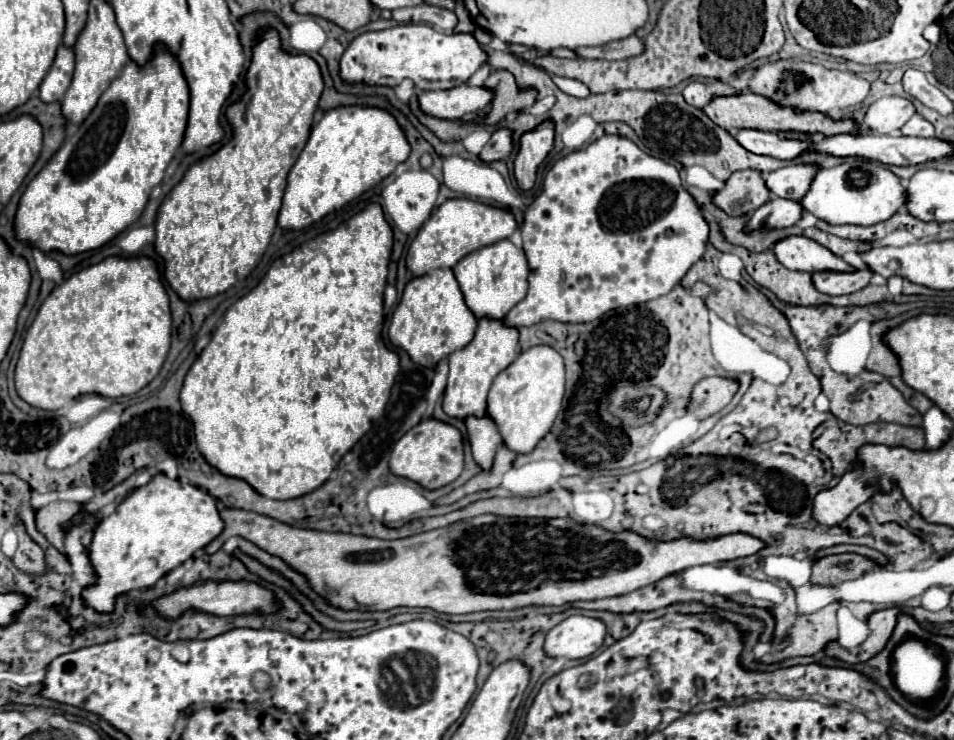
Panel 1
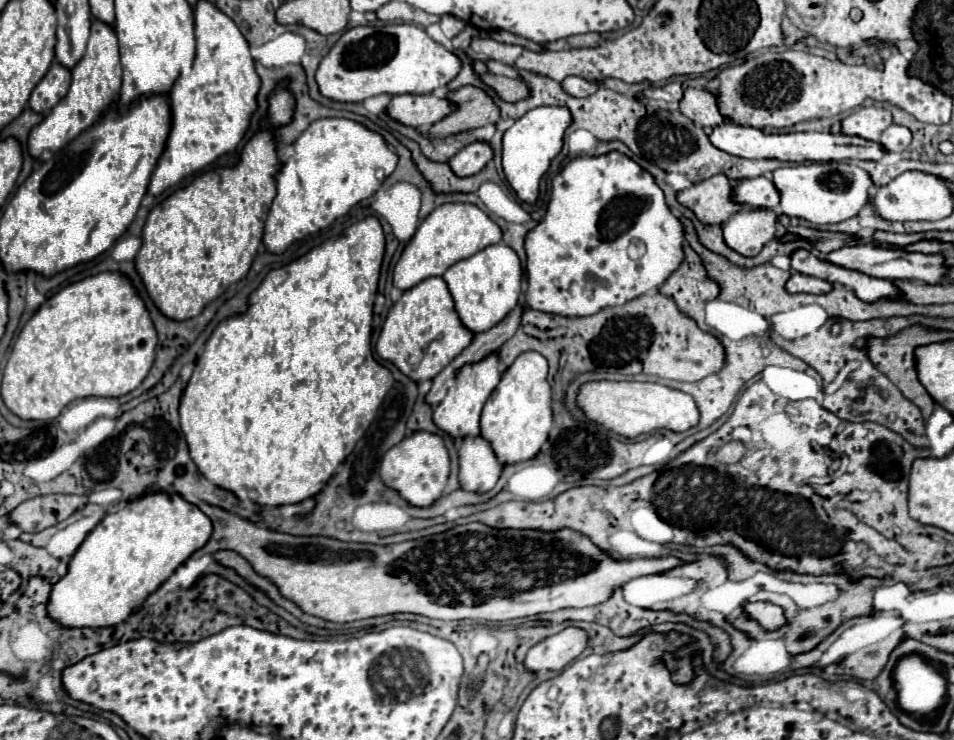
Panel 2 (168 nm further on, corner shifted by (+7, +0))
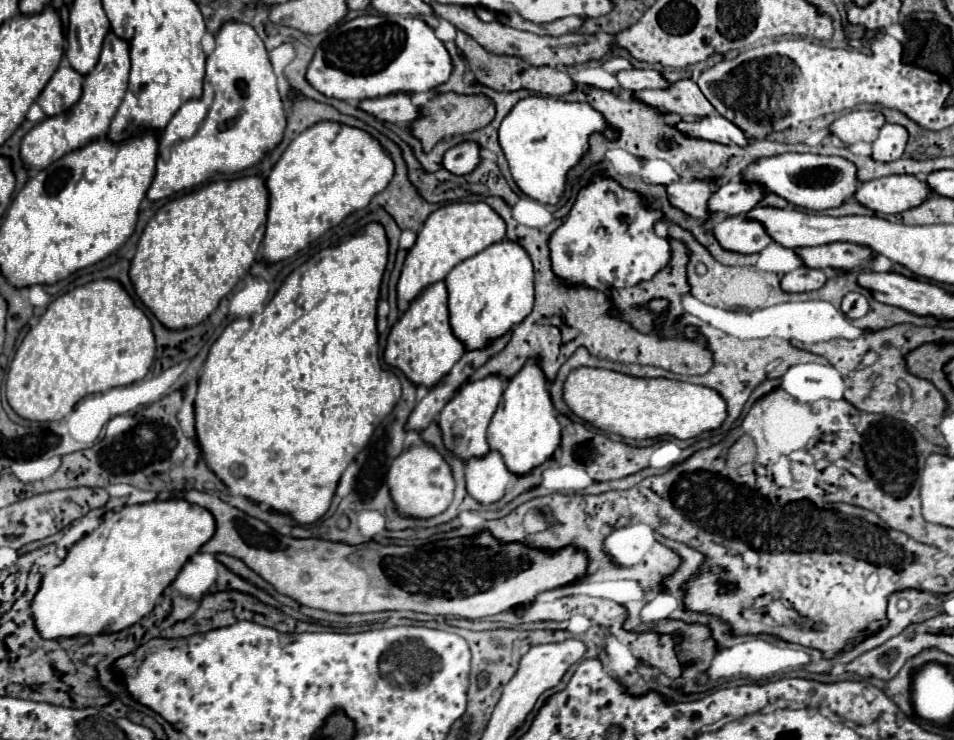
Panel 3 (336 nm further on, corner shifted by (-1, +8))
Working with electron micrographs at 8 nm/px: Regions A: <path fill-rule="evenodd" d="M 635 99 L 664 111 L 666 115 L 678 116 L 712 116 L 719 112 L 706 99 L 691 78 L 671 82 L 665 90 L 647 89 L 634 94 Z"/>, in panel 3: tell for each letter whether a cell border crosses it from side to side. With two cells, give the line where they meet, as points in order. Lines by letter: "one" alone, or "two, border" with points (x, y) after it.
A: one

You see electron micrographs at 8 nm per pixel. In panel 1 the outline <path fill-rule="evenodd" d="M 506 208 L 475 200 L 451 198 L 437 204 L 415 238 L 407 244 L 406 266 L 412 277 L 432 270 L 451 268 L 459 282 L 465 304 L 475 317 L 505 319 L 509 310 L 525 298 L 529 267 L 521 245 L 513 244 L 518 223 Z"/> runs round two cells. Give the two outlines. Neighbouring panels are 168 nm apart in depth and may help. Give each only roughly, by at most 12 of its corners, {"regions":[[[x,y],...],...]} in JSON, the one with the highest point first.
{"regions":[[[475,200],[437,204],[407,244],[412,277],[453,269],[513,238],[513,213]],[[513,238],[452,269],[475,317],[505,319],[525,298],[529,267]]]}

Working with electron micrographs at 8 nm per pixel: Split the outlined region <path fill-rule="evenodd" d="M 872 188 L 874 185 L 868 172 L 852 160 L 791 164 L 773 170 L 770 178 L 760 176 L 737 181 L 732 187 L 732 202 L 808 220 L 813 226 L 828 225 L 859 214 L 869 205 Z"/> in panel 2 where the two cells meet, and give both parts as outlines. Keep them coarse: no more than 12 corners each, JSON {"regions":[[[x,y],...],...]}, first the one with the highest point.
{"regions":[[[852,160],[773,170],[778,213],[813,226],[855,217],[874,188]],[[770,178],[737,181],[732,202],[778,212],[780,195]]]}

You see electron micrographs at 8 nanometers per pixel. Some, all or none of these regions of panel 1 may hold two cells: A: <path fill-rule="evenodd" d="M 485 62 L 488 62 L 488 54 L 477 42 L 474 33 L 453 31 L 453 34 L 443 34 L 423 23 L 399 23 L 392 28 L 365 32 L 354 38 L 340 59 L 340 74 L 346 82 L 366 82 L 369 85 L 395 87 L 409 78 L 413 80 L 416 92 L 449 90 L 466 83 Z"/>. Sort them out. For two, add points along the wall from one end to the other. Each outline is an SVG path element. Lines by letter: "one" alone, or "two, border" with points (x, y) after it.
A: one

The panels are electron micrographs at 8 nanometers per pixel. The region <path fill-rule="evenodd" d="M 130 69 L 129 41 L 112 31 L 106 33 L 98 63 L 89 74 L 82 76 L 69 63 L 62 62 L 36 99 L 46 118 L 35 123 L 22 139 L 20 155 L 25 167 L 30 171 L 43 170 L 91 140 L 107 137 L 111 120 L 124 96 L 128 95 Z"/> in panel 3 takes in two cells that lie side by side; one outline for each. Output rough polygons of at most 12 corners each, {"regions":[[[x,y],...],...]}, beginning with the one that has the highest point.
{"regions":[[[108,31],[82,94],[20,145],[30,171],[107,137],[127,93],[129,41]],[[64,61],[36,103],[46,117],[80,99],[84,76]]]}

